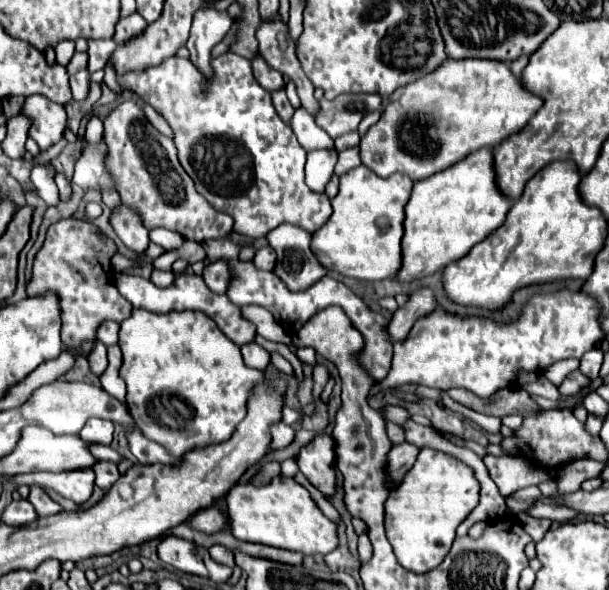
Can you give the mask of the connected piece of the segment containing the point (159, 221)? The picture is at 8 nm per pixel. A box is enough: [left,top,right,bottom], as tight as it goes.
[104,108,234,242]

